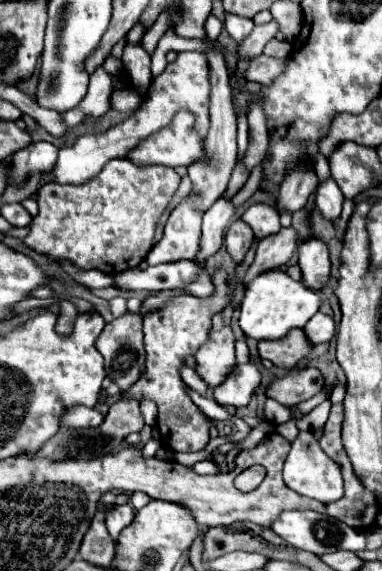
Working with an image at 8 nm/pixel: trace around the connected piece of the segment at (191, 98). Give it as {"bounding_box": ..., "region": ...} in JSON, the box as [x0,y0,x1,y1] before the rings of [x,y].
{"bounding_box":[54,52,210,184],"region":[[[180,52],[174,62],[166,66],[166,70],[152,80],[146,100],[140,104],[140,108],[122,120],[120,124],[104,130],[104,132],[88,132],[76,140],[74,146],[60,148],[58,164],[54,180],[60,184],[84,184],[86,180],[94,178],[102,166],[114,158],[124,158],[132,146],[138,146],[140,140],[148,138],[150,134],[162,130],[172,122],[174,114],[182,108],[192,110],[196,114],[196,130],[200,136],[206,136],[210,118],[208,118],[208,98],[210,98],[210,78],[208,78],[208,62],[202,52]]]}

